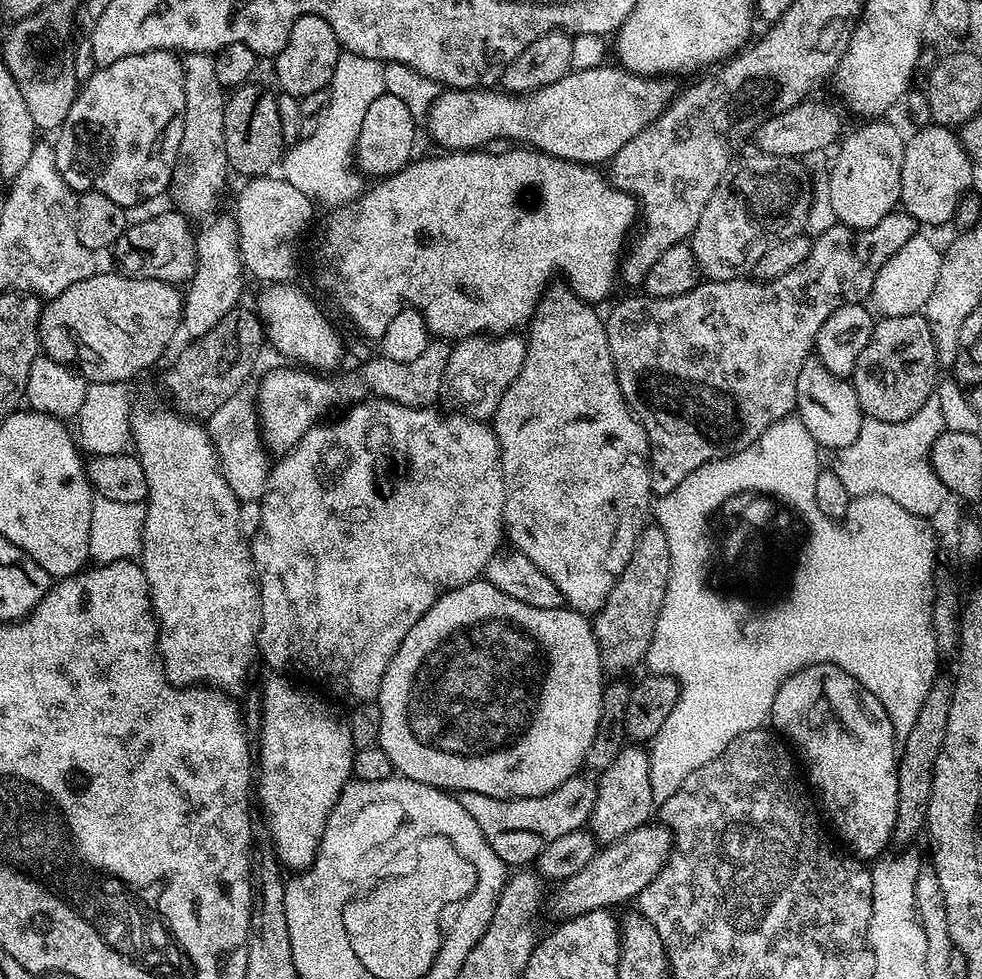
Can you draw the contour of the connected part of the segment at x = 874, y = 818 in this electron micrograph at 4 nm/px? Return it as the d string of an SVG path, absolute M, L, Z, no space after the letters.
M830 663L808 664L805 668L799 668L794 674L787 676L785 680L781 682L778 694L772 703L770 724L773 724L771 727L795 749L798 756L798 751L800 751L801 757L799 756L799 759L802 761L802 764L802 759L804 759L805 765L803 764L803 767L806 769L807 783L814 789L815 795L816 792L820 795L821 805L819 804L819 807L821 809L824 807L825 810L828 811L828 816L832 819L833 826L840 831L841 838L849 844L847 847L850 849L851 855L864 862L875 861L877 857L883 853L880 851L882 851L887 844L891 845L893 843L892 831L894 830L896 811L898 810L898 774L896 773L896 765L898 763L898 741L892 729L892 719L886 714L882 702L878 702L878 698L874 698L874 694L870 694L870 690L866 690L866 686L862 686L862 682L858 682L850 674L846 674L846 670L842 670L838 666L834 666Z

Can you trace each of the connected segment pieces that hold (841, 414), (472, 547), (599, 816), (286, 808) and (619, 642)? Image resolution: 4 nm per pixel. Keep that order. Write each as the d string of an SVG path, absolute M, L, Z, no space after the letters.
M815 358L808 359L802 370L798 370L796 412L821 449L839 450L850 446L850 442L858 438L858 430L862 430L866 419L851 383L845 377L830 374Z
M368 398L372 400L364 400L361 404L356 404L337 424L328 424L321 422L302 439L296 443L291 452L279 457L280 465L271 469L268 478L268 490L264 494L264 499L259 501L260 508L260 533L253 539L250 544L252 553L252 562L258 577L260 586L260 613L262 614L262 622L260 623L260 638L258 641L258 652L270 667L276 668L277 673L291 674L293 677L305 676L308 680L313 680L316 684L321 684L324 688L329 688L336 696L345 696L349 702L375 701L380 694L382 686L382 678L386 674L386 666L391 662L392 656L398 650L398 646L402 642L402 638L406 638L406 634L410 634L410 626L414 626L414 622L418 622L418 618L422 618L422 614L426 614L426 610L430 610L430 606L434 606L434 602L449 592L451 588L460 588L463 584L468 584L471 580L477 579L487 569L490 558L501 551L503 541L506 536L504 527L504 472L500 468L500 442L496 438L496 433L483 420L474 420L463 414L455 414L456 416L443 416L440 412L435 412L435 407L426 408L407 408L401 404L395 404L392 400L382 400L379 398Z
M624 746L621 747L618 758L614 758L614 762L610 762L610 766L599 773L590 831L601 845L613 844L618 838L630 834L630 830L638 830L653 819L654 794L650 784L650 762L648 758L649 753L643 747Z
M276 674L273 675L273 677L273 680L265 682L264 692L262 691L262 707L260 709L260 726L258 729L258 735L260 735L260 748L258 744L258 792L260 788L260 804L268 811L268 832L272 835L272 848L276 851L276 853L274 853L275 859L279 861L285 869L296 868L292 870L303 870L309 868L312 864L312 860L316 857L316 852L320 848L320 839L326 830L326 822L338 802L340 790L345 784L349 783L350 777L352 776L352 754L354 747L347 723L341 718L339 720L318 697L311 696L310 693L303 692L300 688L295 688L295 686L291 684L293 681L285 678L283 675Z
M651 526L636 540L632 548L632 557L624 564L624 569L615 577L610 594L599 612L595 613L592 632L596 635L600 661L605 673L612 678L620 678L636 663L643 661L648 654L648 647L654 638L654 626L658 622L658 614L662 610L662 602L666 598L666 586L670 574L670 545L666 543L666 534L658 526Z

